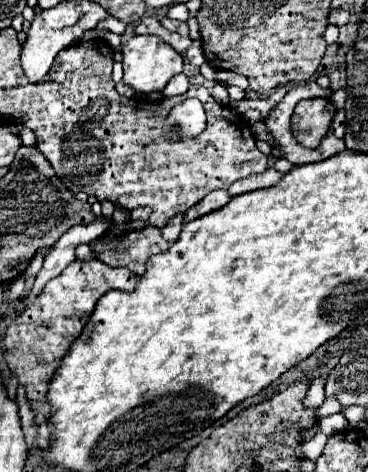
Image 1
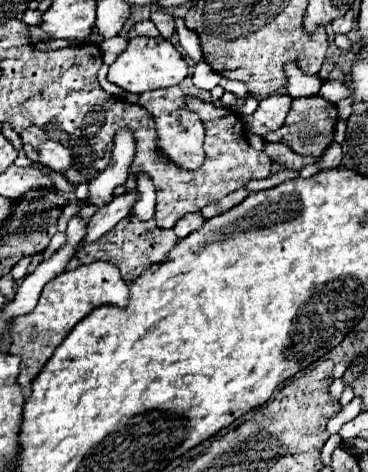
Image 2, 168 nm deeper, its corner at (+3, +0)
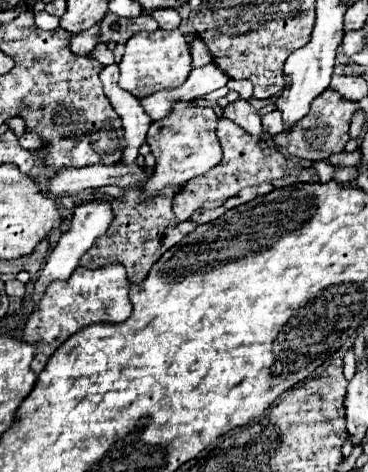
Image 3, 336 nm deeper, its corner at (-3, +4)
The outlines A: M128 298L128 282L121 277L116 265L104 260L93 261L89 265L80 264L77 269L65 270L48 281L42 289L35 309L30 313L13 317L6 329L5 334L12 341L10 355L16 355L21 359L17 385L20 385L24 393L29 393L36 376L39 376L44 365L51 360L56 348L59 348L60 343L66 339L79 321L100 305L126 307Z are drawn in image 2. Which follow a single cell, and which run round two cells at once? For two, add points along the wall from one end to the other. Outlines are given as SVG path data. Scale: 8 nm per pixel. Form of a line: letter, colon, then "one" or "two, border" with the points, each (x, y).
A: one

